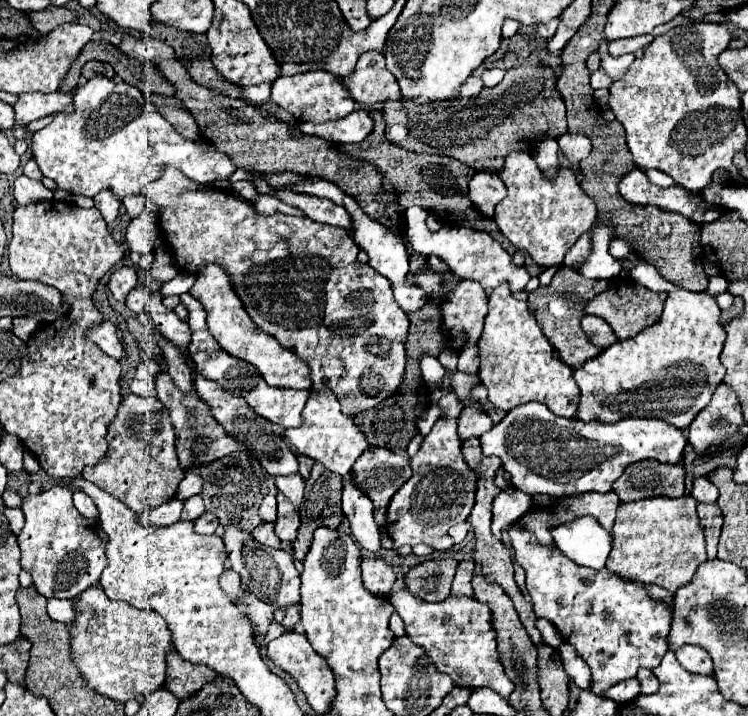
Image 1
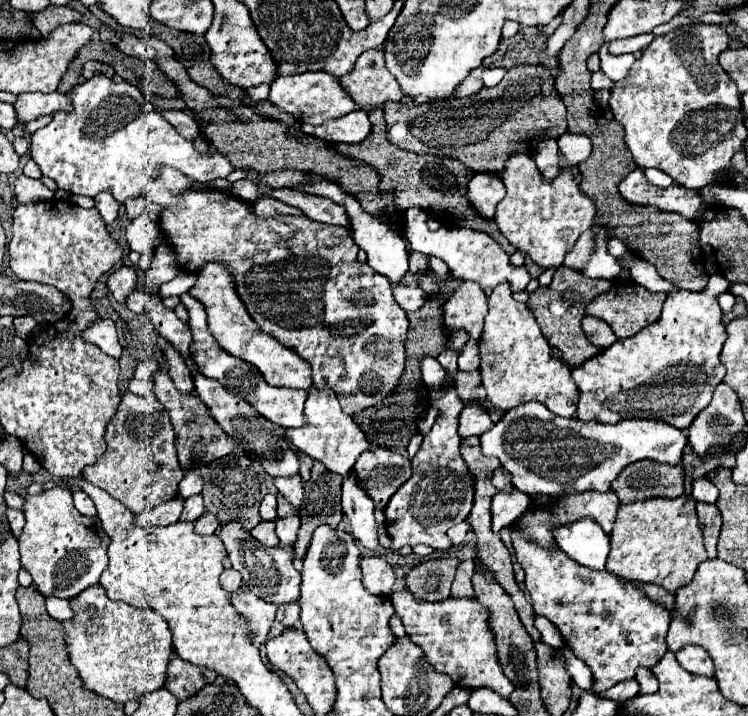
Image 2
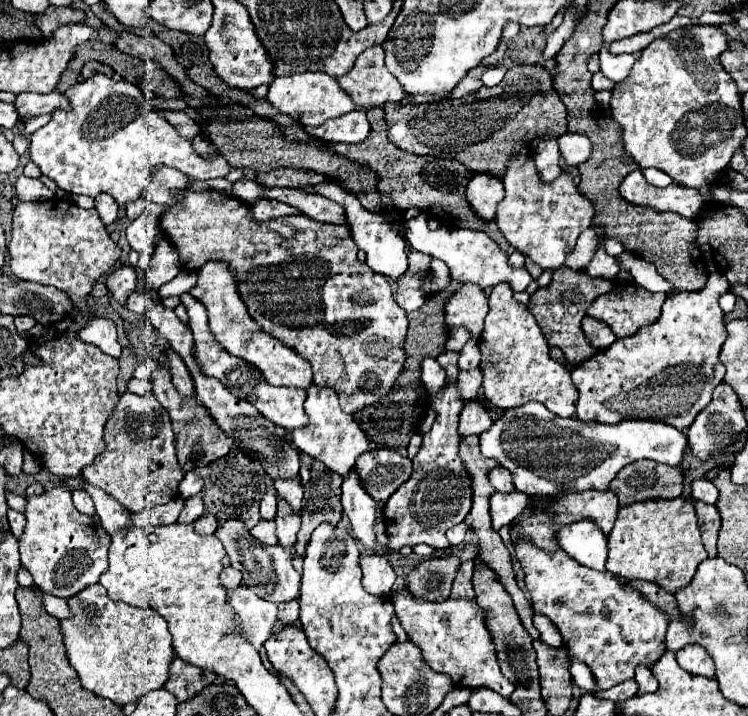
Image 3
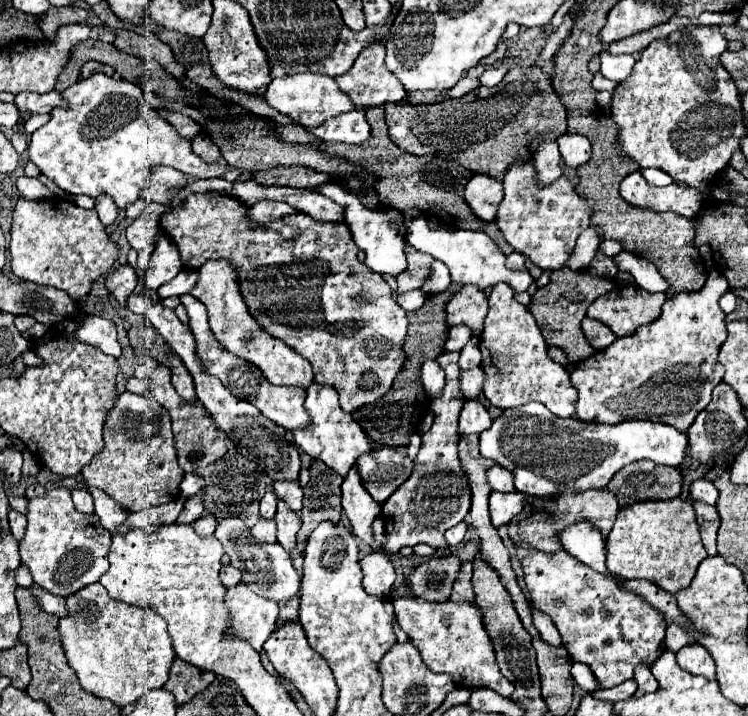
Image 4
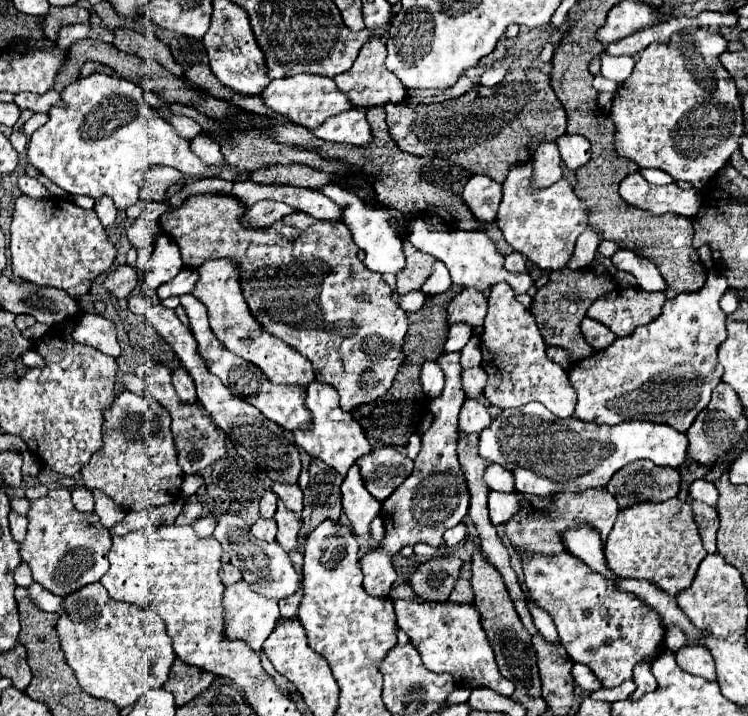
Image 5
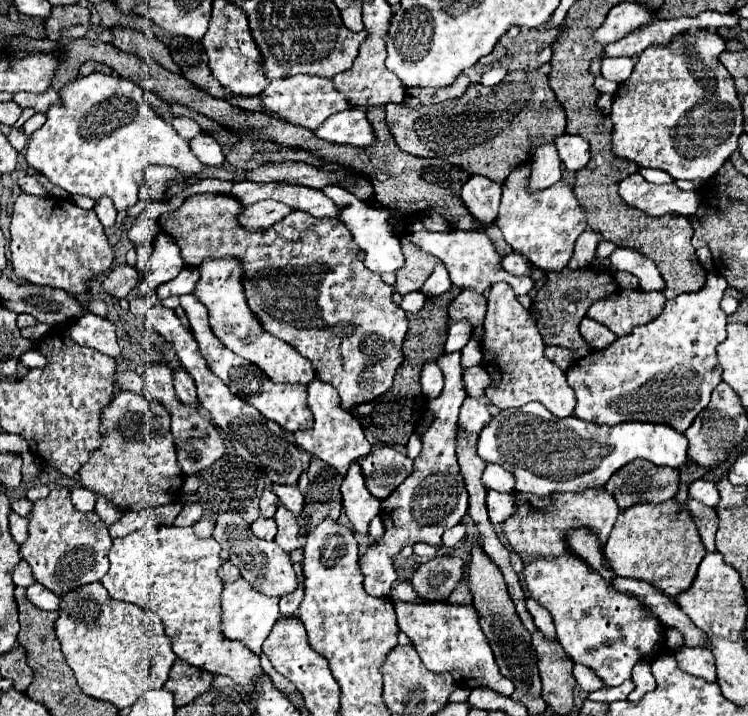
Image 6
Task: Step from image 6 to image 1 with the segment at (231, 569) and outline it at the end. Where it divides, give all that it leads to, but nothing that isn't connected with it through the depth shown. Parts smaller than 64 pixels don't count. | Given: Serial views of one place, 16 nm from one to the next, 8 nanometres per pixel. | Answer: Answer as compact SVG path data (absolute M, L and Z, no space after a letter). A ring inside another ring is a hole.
M226 570L220 578L220 588L226 592L226 596L236 602L242 598L242 584L240 584L240 576L234 570Z

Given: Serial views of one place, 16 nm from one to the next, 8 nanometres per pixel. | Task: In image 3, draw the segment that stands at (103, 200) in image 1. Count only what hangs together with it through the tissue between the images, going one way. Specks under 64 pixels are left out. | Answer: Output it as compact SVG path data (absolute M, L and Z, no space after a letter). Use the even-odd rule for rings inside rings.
M104 192L100 196L96 196L94 200L96 200L96 210L100 212L102 222L104 224L112 224L116 220L116 216L118 216L118 204L116 204L116 200L112 196L104 194Z

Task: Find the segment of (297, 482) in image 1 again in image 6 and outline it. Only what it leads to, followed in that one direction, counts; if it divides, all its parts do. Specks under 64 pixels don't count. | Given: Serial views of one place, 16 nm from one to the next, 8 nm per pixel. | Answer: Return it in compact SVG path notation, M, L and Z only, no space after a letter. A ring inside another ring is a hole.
M274 484L272 486L272 492L282 500L282 504L294 512L294 514L300 514L302 508L304 508L304 500L302 500L302 494L298 490L298 486L288 486L288 484Z

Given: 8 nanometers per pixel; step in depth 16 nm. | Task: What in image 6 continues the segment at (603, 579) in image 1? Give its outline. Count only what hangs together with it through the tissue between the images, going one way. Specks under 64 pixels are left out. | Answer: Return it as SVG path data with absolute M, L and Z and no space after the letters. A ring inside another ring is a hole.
M538 556L524 564L524 578L530 596L554 618L558 640L568 656L594 670L604 686L622 684L632 676L636 662L648 660L654 654L654 648L662 638L660 618L636 596L618 592L612 586L612 580L606 580L586 564L580 564L576 556Z

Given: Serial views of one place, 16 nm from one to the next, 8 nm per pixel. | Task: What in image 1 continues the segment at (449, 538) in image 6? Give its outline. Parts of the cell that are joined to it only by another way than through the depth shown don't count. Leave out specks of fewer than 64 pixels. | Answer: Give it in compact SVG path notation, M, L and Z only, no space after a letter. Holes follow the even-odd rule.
M460 522L460 524L456 524L456 526L450 528L450 536L454 538L456 544L460 544L468 536L468 532L470 532L470 524L468 522Z

